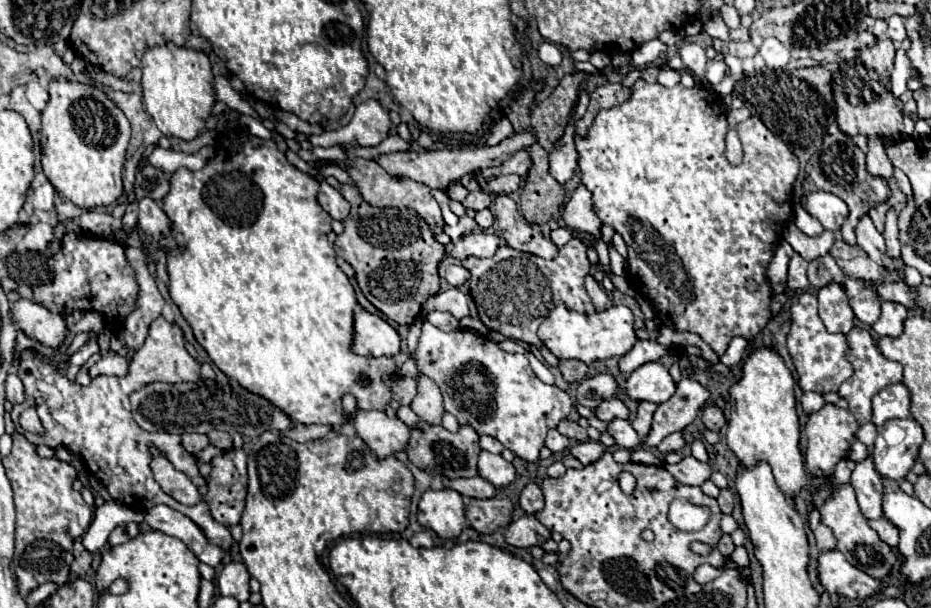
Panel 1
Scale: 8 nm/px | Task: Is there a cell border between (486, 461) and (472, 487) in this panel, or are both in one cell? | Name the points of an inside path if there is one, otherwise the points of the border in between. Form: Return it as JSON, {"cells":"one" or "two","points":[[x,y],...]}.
{"cells":"two","points":[[478,475],[488,480],[488,482],[491,482],[497,489],[501,491]]}

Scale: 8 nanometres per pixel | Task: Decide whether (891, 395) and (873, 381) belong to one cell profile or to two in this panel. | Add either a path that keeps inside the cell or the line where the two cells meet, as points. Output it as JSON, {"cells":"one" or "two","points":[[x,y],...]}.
{"cells":"two","points":[[871,421],[872,398],[879,394],[880,390],[883,390],[886,386],[902,382]]}

